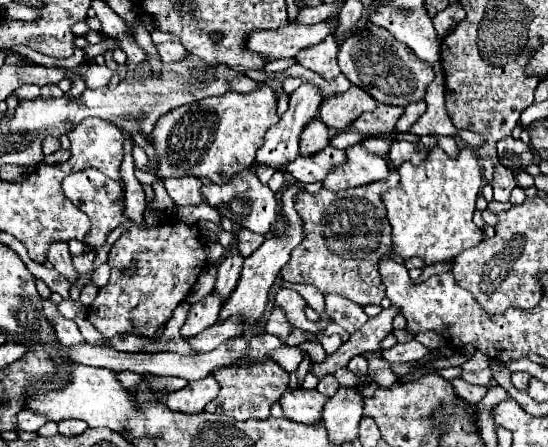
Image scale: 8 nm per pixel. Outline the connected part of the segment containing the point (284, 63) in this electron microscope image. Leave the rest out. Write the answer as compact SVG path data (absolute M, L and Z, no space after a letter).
M295 58L280 59L267 63L264 70L265 72L278 72L291 67L291 65L295 64L296 62L297 60L295 60Z

